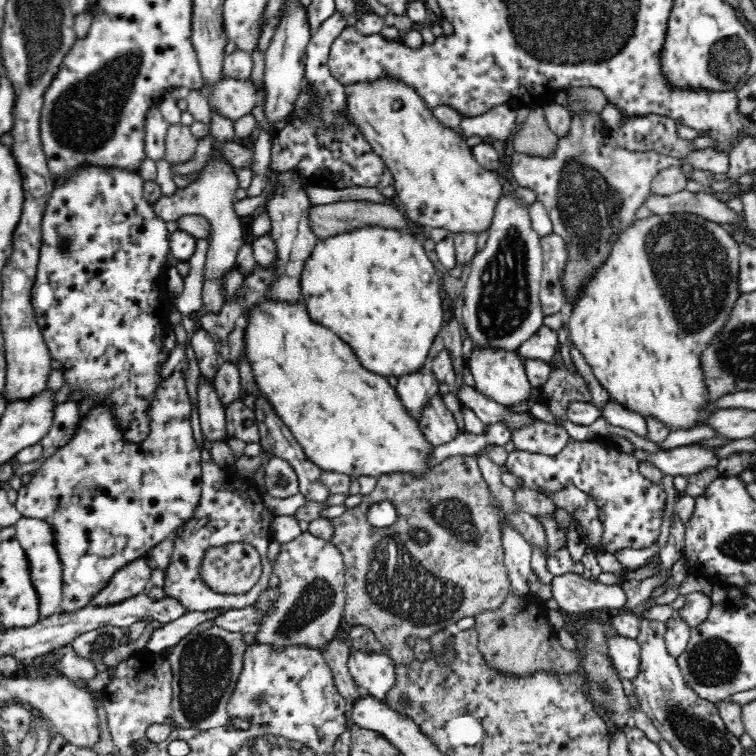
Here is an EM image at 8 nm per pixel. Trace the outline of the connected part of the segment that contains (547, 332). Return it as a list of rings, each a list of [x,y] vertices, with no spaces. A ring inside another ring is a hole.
[[[542,325],[536,333],[528,340],[525,340],[516,350],[516,353],[522,358],[542,359],[549,362],[552,356],[556,354],[558,344],[558,333],[556,329]]]

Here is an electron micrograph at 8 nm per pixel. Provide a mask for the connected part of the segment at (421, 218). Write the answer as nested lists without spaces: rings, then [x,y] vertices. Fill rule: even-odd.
[[[380,77],[367,83],[346,85],[345,95],[348,116],[393,175],[398,200],[404,205],[406,218],[427,230],[443,228],[452,235],[479,236],[492,226],[494,210],[506,185],[502,185],[494,172],[484,169],[474,159],[471,148],[466,145],[466,136],[459,129],[448,128],[434,117],[432,109],[414,87],[394,77]]]

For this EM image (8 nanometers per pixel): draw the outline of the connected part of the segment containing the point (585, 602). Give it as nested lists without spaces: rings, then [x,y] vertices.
[[[566,572],[554,576],[550,589],[552,598],[564,613],[580,614],[600,608],[609,608],[612,611],[625,609],[626,593],[621,585],[602,584],[596,576],[588,579],[583,575]]]

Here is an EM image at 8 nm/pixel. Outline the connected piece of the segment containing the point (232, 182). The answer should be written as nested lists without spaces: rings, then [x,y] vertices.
[[[216,148],[200,177],[184,189],[178,189],[173,196],[164,196],[152,204],[154,213],[165,221],[176,222],[180,216],[198,215],[208,219],[211,234],[205,260],[202,299],[208,314],[218,314],[226,304],[223,293],[223,274],[235,266],[236,255],[248,237],[247,226],[234,212],[235,193],[239,188],[236,170],[222,161],[221,150]]]

